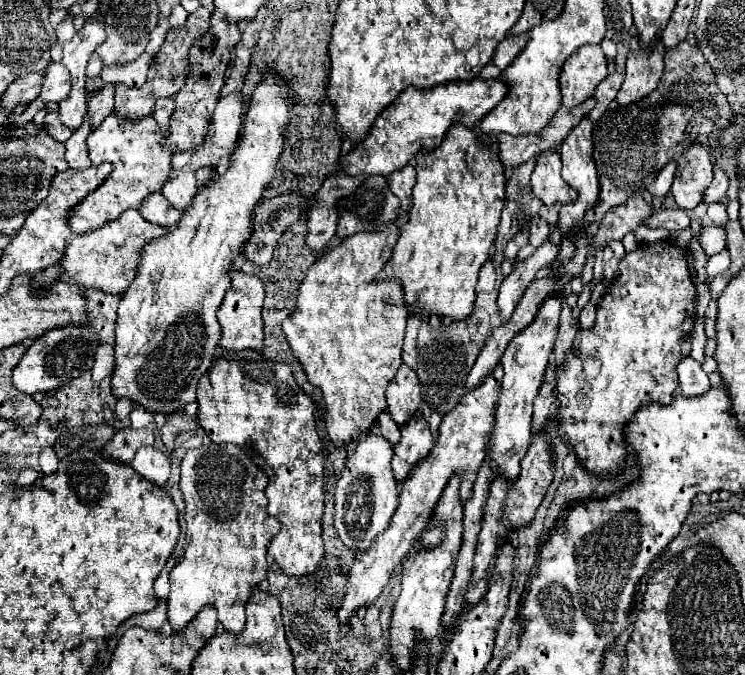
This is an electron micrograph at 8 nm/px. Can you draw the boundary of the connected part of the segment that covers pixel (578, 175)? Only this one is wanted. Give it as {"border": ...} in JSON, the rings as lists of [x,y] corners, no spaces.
{"border":[[[583,118],[567,136],[565,136],[565,140],[561,142],[561,160],[563,160],[563,180],[571,186],[571,188],[575,188],[577,190],[577,200],[575,202],[571,202],[571,204],[565,204],[563,208],[561,208],[561,218],[559,218],[559,224],[553,228],[553,232],[549,234],[549,240],[551,242],[557,242],[559,246],[561,246],[561,250],[559,250],[559,256],[557,256],[557,262],[565,262],[565,260],[569,260],[571,256],[573,256],[573,250],[575,250],[575,238],[577,236],[563,236],[565,234],[565,230],[569,230],[569,226],[573,226],[573,224],[577,224],[577,222],[581,222],[581,218],[583,218],[583,214],[585,214],[585,210],[589,210],[589,208],[593,208],[595,206],[595,202],[597,202],[597,198],[599,198],[599,178],[597,178],[597,170],[595,170],[595,162],[593,162],[593,142],[591,142],[591,130],[593,130],[593,124],[591,124],[591,120],[589,118]]]}

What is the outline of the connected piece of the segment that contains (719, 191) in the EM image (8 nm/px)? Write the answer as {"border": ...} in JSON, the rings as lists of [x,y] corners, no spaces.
{"border":[[[717,166],[717,168],[715,168],[715,178],[713,178],[713,182],[711,182],[709,190],[705,192],[705,202],[707,202],[707,204],[717,202],[719,198],[723,198],[723,196],[725,196],[727,188],[729,188],[729,176],[725,174],[725,170],[723,170],[723,168],[719,168],[719,166]]]}

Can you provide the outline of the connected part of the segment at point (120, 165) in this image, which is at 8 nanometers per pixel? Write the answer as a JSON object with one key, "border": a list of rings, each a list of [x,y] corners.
{"border":[[[117,114],[107,116],[103,124],[91,132],[91,136],[87,138],[91,162],[95,166],[101,162],[111,162],[113,172],[93,194],[89,194],[81,204],[75,206],[73,214],[69,216],[69,226],[73,234],[85,234],[105,226],[107,222],[117,220],[125,210],[139,208],[149,194],[159,192],[163,188],[163,184],[169,180],[173,156],[171,148],[161,146],[165,134],[167,128],[161,128],[153,116],[125,120]]]}

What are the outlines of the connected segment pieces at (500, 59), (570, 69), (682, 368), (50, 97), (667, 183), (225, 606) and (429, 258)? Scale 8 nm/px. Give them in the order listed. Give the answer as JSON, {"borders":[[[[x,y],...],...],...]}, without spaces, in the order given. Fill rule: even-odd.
{"borders":[[[[509,34],[495,50],[495,56],[493,56],[493,64],[499,66],[501,70],[505,70],[515,58],[517,54],[521,54],[521,50],[525,48],[525,44],[529,42],[529,34],[521,34],[521,36],[515,36],[515,34]]],[[[581,46],[561,66],[559,88],[563,106],[575,108],[593,96],[593,90],[607,76],[607,58],[601,46]]],[[[683,358],[677,367],[679,382],[681,382],[681,394],[685,398],[701,396],[709,392],[709,376],[703,372],[701,364],[695,362],[693,358]]],[[[51,62],[47,66],[45,72],[45,82],[43,82],[43,90],[41,90],[41,98],[47,102],[63,102],[69,98],[69,90],[71,90],[71,76],[69,70],[65,70],[65,66]]],[[[667,162],[663,166],[663,170],[659,172],[659,176],[655,178],[655,182],[647,188],[653,196],[665,196],[673,184],[673,178],[675,178],[675,170],[677,170],[677,162]]],[[[209,444],[207,448],[195,448],[181,460],[179,488],[185,500],[187,546],[181,562],[169,574],[171,594],[167,598],[167,620],[177,634],[183,632],[205,606],[213,606],[217,610],[219,624],[227,632],[241,634],[245,630],[245,604],[253,590],[267,578],[267,546],[281,528],[275,518],[267,518],[265,486],[267,474],[251,462],[245,450],[233,444]]],[[[453,126],[439,148],[419,150],[415,154],[417,182],[413,186],[413,206],[409,210],[407,224],[401,226],[399,240],[393,248],[393,256],[381,270],[383,280],[399,280],[403,288],[403,300],[411,314],[451,318],[461,322],[469,318],[475,302],[475,284],[481,266],[489,258],[495,232],[505,206],[505,176],[501,162],[497,162],[497,150],[479,142],[477,134],[465,126]]]]}

